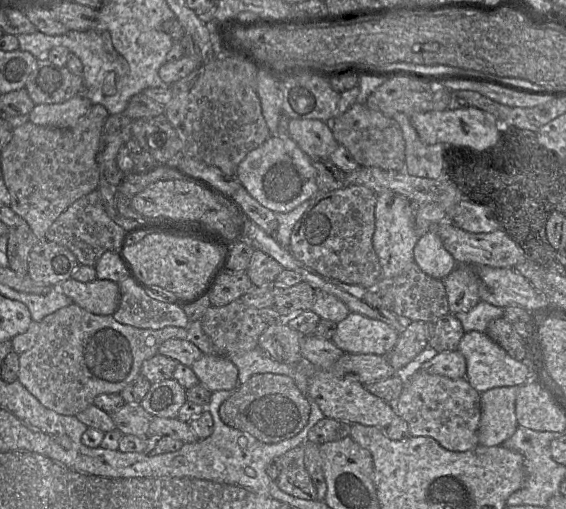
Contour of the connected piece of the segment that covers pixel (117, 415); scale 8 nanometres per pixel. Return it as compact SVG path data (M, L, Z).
M125 404L117 412L109 414L116 429L124 435L150 436L153 416L142 405Z

